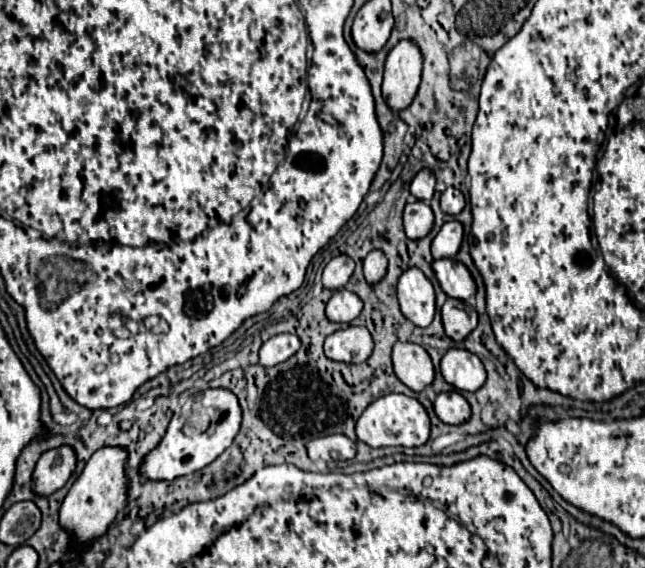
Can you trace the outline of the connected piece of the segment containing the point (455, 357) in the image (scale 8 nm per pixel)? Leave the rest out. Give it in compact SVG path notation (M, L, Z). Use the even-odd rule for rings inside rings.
M451 348L445 352L441 358L441 374L447 384L461 392L475 392L485 384L485 368L481 360L465 348Z

